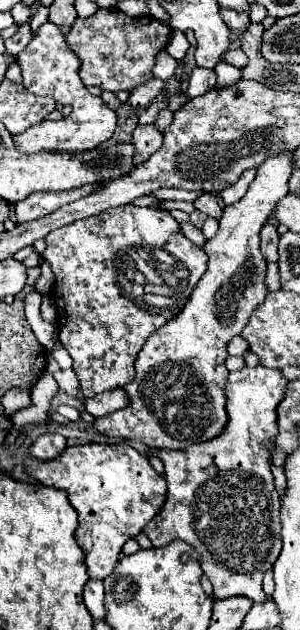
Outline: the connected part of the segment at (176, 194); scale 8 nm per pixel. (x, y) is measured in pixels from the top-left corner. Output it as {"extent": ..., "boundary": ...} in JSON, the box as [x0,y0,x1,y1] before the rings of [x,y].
{"extent":[151,189,203,201],"boundary":[[[159,189],[155,193],[151,193],[155,199],[159,201],[195,201],[203,191],[183,191],[183,189]]]}

